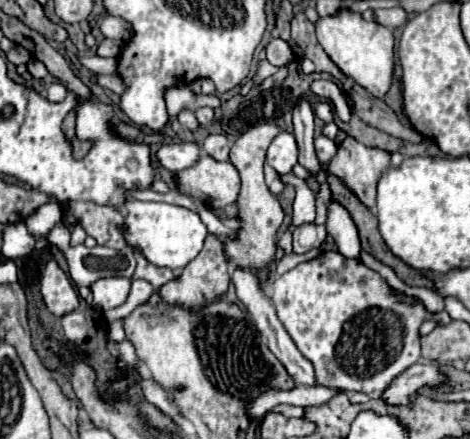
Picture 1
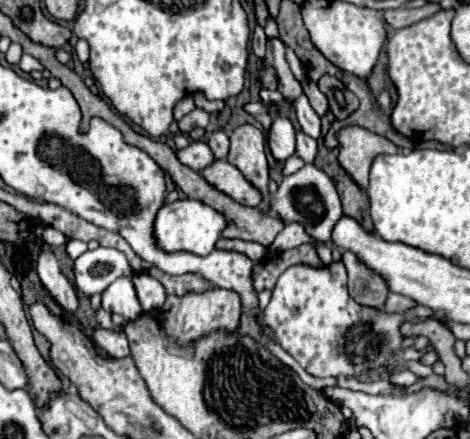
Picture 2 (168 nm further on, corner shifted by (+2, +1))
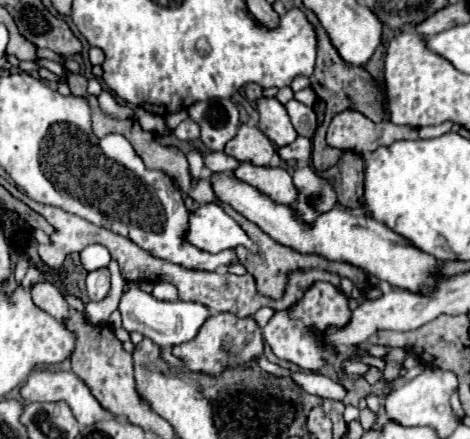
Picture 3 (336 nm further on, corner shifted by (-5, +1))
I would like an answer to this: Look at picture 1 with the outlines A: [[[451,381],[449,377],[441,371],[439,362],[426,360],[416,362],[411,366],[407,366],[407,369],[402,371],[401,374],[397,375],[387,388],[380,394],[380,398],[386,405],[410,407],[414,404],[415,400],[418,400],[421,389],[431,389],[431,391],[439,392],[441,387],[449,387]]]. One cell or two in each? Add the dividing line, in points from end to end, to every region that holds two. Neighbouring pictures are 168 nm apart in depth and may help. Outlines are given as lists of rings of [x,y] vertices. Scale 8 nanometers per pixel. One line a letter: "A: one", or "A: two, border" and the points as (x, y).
A: one

